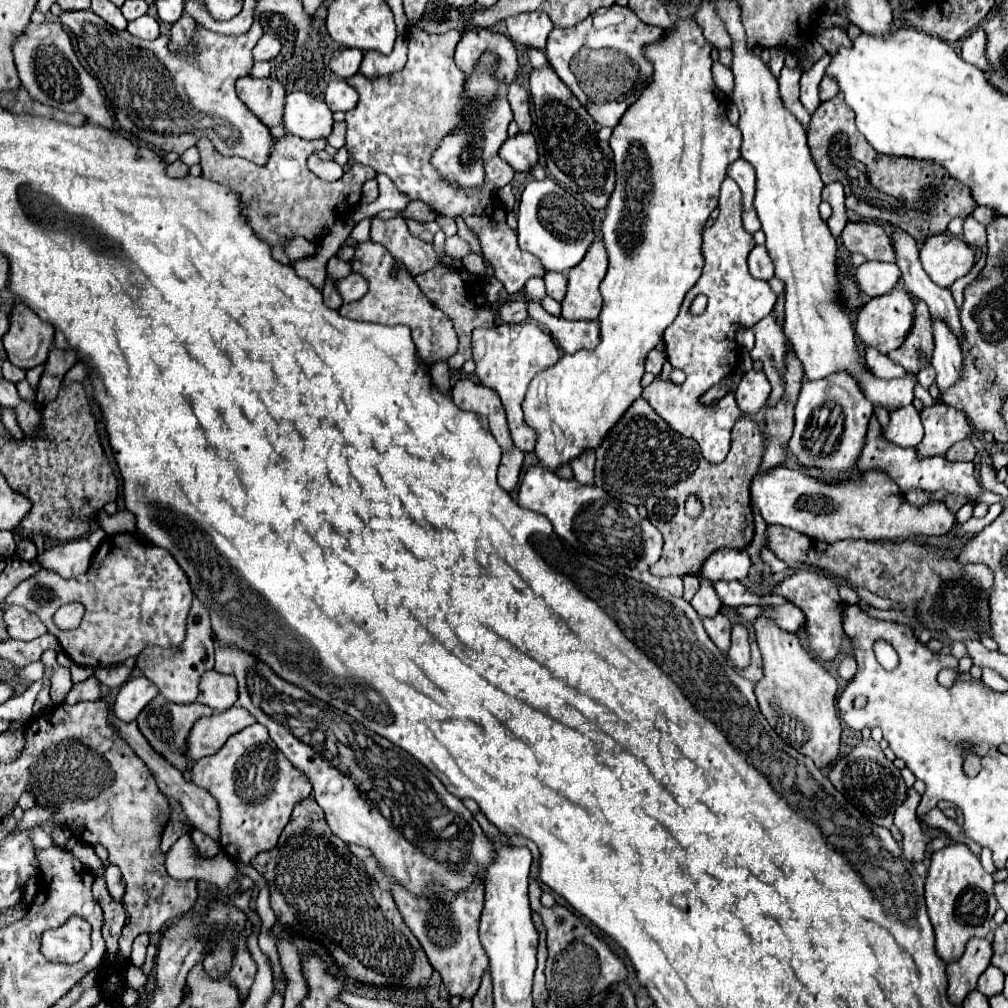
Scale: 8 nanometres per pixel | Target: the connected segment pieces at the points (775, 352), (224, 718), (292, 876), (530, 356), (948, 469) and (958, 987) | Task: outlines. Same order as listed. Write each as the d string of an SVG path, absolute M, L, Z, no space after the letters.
M773 315L763 317L757 325L751 327L755 333L755 347L749 353L753 361L763 361L763 373L771 381L771 397L767 405L775 405L777 399L783 395L783 373L785 373L785 337L783 329L775 323Z
M233 705L227 711L211 717L201 717L189 735L189 759L197 761L217 753L231 735L253 723L255 719L251 713L241 705Z
M307 797L295 805L293 815L285 825L277 845L271 851L263 851L253 857L251 865L265 877L271 893L271 909L275 911L283 929L321 943L345 975L375 987L405 985L407 989L425 985L431 977L433 967L427 961L417 937L403 923L393 897L365 873L363 861L349 851L347 843L331 833L323 809L313 797Z
M525 321L525 323L501 323L493 329L473 329L473 361L477 365L475 375L481 385L493 389L499 393L503 407L507 411L507 421L509 421L509 431L513 437L513 443L517 449L523 453L531 453L535 447L535 433L525 425L523 419L523 397L527 391L529 381L541 373L541 369L553 365L561 357L559 345L553 341L551 335L541 331L537 323Z
M873 415L869 425L867 425L867 435L865 435L865 445L861 449L861 455L857 459L857 469L859 471L867 471L867 469L883 469L899 487L901 491L909 491L911 487L919 487L923 491L939 491L945 489L949 493L957 493L957 495L967 495L969 501L973 503L1001 503L1001 497L995 493L985 491L979 481L975 479L975 467L973 463L965 463L965 461L945 461L941 455L937 457L929 457L929 459L917 459L915 449L907 447L899 447L893 445L889 441L885 441L881 437L881 425L877 421L877 417Z
M969 939L965 953L959 961L947 965L949 977L949 1001L953 1005L961 1005L963 999L977 987L979 975L991 963L991 943L985 939Z

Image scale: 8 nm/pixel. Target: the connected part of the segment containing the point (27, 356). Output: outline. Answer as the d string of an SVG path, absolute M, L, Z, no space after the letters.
M15 305L11 329L3 337L7 359L21 369L37 367L45 363L53 345L53 337L53 325L41 321L25 305Z

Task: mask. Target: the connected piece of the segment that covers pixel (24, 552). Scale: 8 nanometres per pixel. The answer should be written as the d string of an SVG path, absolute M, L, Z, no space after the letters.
M19 539L19 545L17 545L17 555L19 555L21 559L25 559L25 561L33 561L33 559L37 557L37 547L35 547L35 543L31 543L29 539L27 539L27 541Z

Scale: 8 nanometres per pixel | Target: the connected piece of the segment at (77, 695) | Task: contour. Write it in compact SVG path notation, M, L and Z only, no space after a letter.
M95 677L85 679L83 683L77 683L69 695L65 697L67 703L79 703L79 701L97 701L101 697L101 689L99 689L99 681Z

